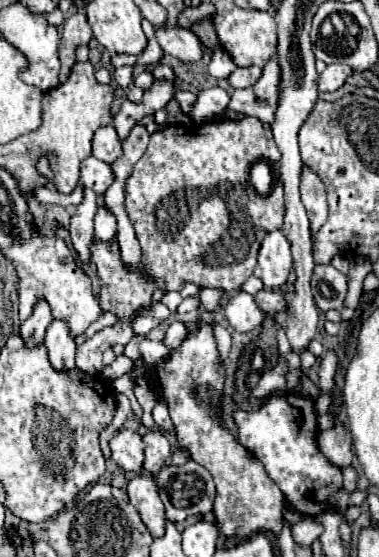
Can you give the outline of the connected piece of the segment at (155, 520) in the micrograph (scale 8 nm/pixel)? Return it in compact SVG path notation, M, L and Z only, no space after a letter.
M140 474L128 482L128 496L130 502L138 508L142 522L150 530L154 538L164 534L166 526L166 514L164 514L164 504L158 496L158 486L152 476Z

